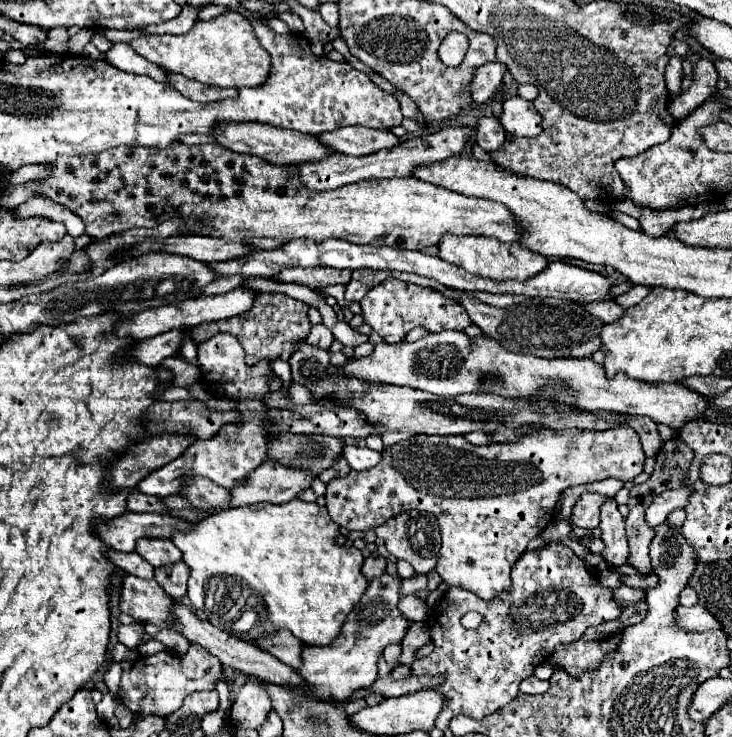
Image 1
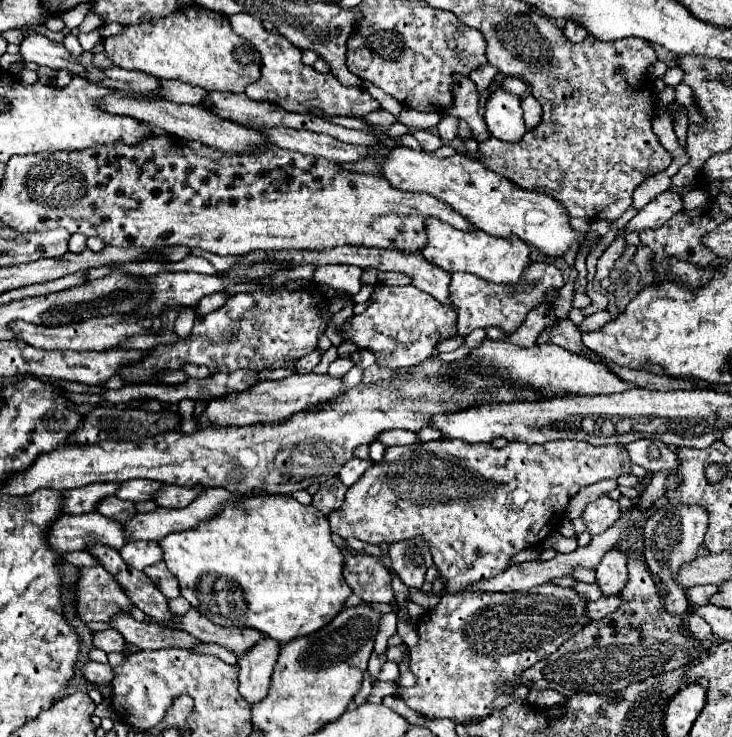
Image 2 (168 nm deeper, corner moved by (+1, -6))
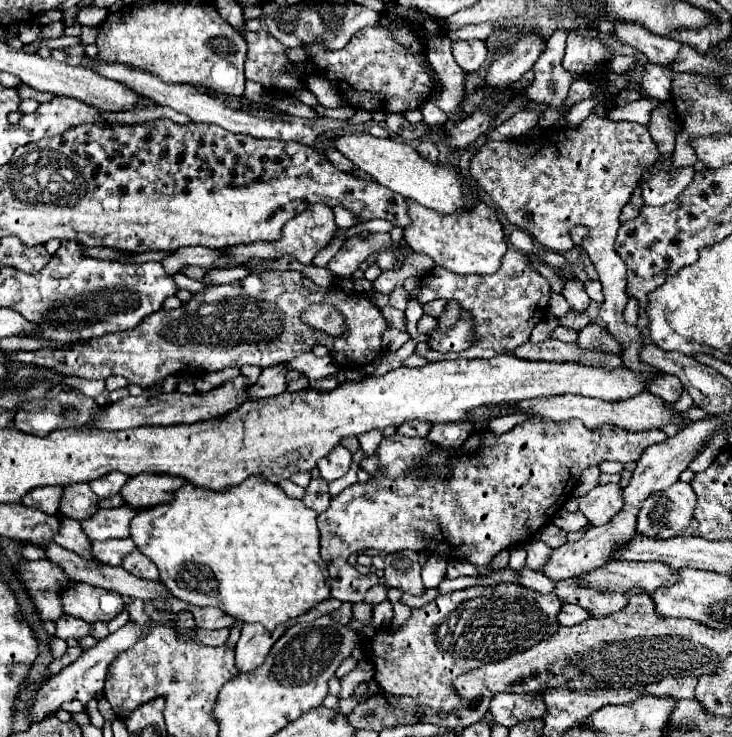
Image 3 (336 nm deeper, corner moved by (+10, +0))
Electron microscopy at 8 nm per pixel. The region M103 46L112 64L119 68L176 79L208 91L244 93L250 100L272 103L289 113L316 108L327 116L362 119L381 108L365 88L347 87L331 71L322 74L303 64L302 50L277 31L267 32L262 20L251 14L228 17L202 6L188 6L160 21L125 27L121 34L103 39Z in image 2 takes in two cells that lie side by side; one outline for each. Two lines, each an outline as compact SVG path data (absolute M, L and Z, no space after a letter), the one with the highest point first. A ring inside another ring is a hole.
M198 5L178 9L160 21L125 27L121 34L103 39L103 46L114 66L126 70L140 70L159 79L176 79L208 91L244 93L246 86L257 82L261 74L261 57L254 44L233 32L228 16Z
M240 13L230 16L229 21L233 32L254 44L261 57L260 78L246 86L244 91L250 100L272 103L289 113L306 113L316 108L327 116L353 116L361 119L381 108L380 103L365 88L347 87L331 71L322 74L313 66L303 64L302 50L277 31L267 32L260 18Z

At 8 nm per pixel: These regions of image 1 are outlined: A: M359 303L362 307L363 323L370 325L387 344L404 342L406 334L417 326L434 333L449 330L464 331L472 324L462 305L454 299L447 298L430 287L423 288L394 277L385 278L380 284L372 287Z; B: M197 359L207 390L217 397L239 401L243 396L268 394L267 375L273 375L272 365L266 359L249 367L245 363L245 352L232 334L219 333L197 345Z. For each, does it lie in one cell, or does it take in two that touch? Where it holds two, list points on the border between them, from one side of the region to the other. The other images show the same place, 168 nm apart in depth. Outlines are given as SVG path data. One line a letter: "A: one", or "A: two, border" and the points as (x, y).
A: one
B: one

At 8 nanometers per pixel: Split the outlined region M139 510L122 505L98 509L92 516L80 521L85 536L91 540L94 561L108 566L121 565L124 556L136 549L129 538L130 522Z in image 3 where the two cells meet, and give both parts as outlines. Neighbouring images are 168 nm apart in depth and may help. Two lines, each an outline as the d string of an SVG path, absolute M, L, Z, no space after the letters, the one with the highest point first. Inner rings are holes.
M122 505L98 509L92 516L80 521L85 536L91 541L122 539L129 537L130 522L139 510Z
M132 538L91 541L91 554L94 561L108 566L121 565L124 556L136 549Z

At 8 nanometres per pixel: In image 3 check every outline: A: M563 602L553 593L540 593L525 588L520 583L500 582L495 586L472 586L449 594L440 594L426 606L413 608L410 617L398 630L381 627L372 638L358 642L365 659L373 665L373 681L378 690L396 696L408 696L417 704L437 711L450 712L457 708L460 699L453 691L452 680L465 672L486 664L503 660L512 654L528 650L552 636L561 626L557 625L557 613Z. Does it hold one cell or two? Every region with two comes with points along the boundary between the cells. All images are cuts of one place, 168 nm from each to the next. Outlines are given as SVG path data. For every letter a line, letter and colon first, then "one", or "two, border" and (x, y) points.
A: one

